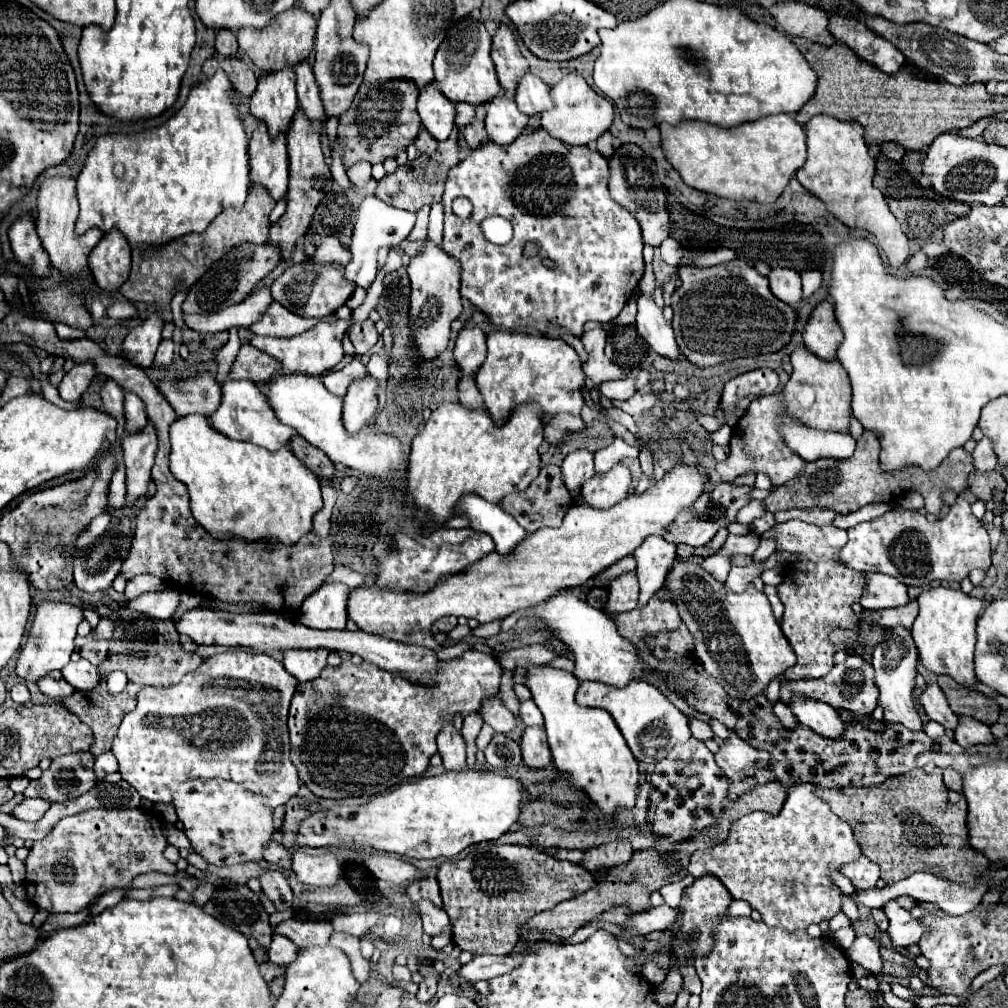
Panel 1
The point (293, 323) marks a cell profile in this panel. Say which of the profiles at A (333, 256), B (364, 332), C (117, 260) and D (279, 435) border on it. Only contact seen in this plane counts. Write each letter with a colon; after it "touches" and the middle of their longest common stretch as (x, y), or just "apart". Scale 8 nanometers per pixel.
A: touches (292, 311)
B: apart
C: apart
D: apart

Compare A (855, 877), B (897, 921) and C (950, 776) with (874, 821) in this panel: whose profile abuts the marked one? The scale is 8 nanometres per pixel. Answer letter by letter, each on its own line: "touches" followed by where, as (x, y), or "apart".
A: touches (874, 862)
B: apart
C: touches (943, 781)

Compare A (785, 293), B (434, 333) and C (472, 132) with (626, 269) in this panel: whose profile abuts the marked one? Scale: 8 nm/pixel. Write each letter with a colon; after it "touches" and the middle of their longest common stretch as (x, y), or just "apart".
A: apart
B: touches (461, 268)
C: touches (478, 145)

